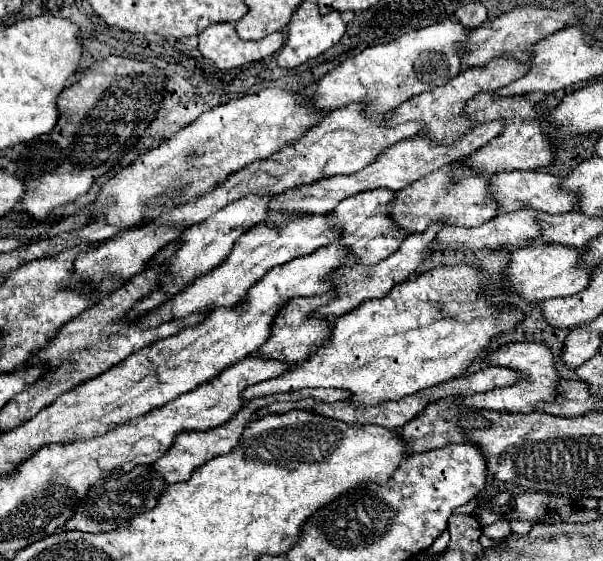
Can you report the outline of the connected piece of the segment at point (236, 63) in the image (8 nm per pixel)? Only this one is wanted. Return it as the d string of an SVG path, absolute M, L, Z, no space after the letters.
M218 23L198 35L198 51L218 69L236 69L252 61L262 61L276 53L284 43L280 31L260 41L244 41L236 35L232 23Z

